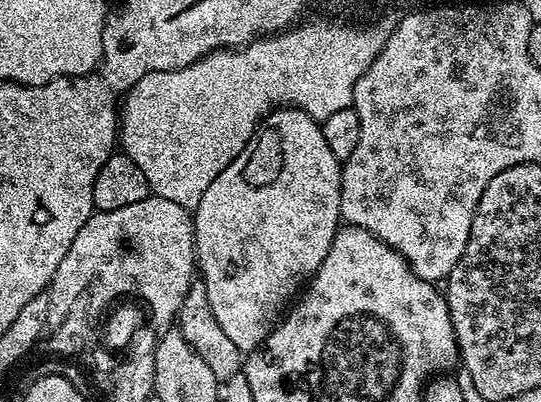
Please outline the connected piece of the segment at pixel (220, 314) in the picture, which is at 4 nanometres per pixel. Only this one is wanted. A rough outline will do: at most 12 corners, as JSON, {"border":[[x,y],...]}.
{"border":[[260,121],[194,210],[198,272],[251,354],[342,227],[342,161]]}

